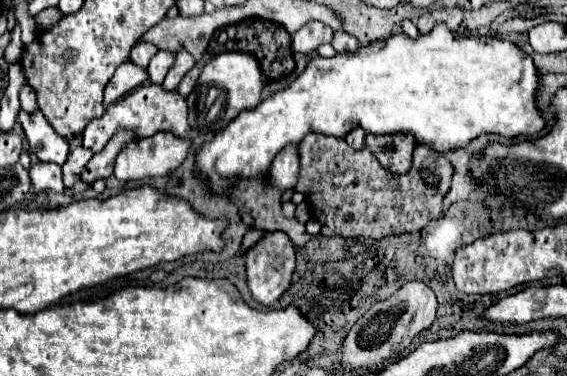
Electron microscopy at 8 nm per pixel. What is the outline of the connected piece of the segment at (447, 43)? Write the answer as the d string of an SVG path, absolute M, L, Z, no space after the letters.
M436 25L436 29L432 29L428 35L418 35L416 39L410 39L408 35L404 33L396 33L396 35L390 35L388 39L380 39L380 41L374 41L366 47L360 47L352 53L336 53L334 57L330 59L324 59L324 57L314 57L306 69L294 79L294 83L278 93L274 93L272 97L268 97L266 101L260 101L260 105L256 105L254 109L246 109L242 111L224 131L216 133L208 143L204 143L204 147L198 149L196 153L196 167L198 167L198 173L202 177L208 177L208 185L212 191L216 193L222 193L226 191L236 179L242 179L242 177L258 177L258 175L264 175L268 169L270 169L270 163L272 159L278 155L278 151L282 147L286 147L288 143L300 143L308 133L320 133L320 135L332 135L332 137L344 137L350 129L354 129L356 125L360 125L366 133L374 133L374 135L386 135L386 133L412 133L416 137L418 143L424 143L432 149L438 149L438 151L448 151L448 149L456 149L456 145L468 145L468 141L484 135L484 133L494 133L494 135L502 135L506 139L512 139L512 137L518 137L518 135L534 135L538 131L544 129L546 121L538 109L538 103L536 103L536 95L538 95L538 87L540 87L540 73L532 61L532 57L528 53L524 53L518 45L514 45L512 41L508 39L498 39L494 35L490 37L474 37L474 35L458 35L454 31L450 31L446 25Z

